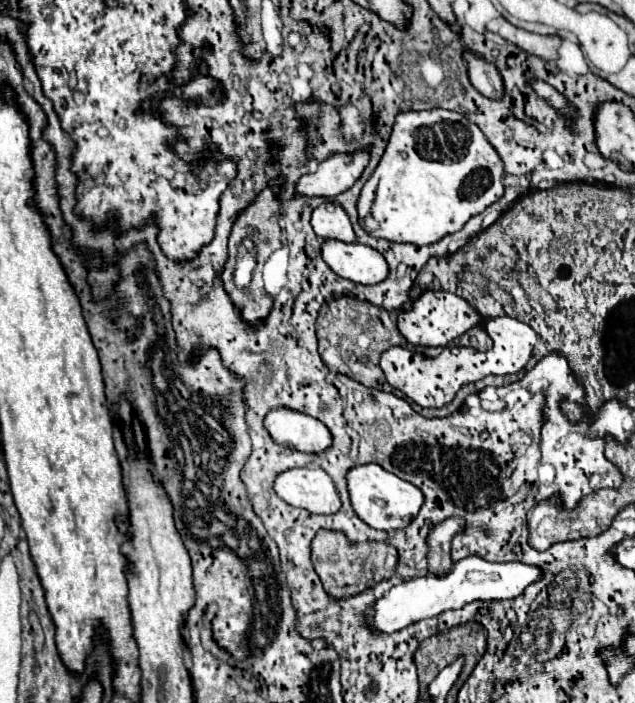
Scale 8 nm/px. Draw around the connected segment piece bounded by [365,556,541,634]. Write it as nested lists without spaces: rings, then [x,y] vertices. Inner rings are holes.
[[[467,556],[453,564],[453,568],[443,574],[427,574],[419,576],[407,582],[401,582],[393,586],[385,596],[381,596],[365,614],[365,626],[371,628],[375,634],[391,634],[397,630],[407,628],[413,622],[433,618],[445,610],[461,608],[469,602],[483,600],[503,600],[503,598],[515,598],[519,596],[531,582],[539,580],[541,570],[537,566],[529,566],[523,562],[487,562],[479,556]]]

